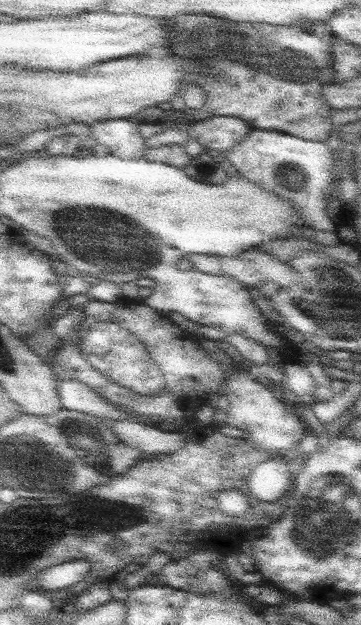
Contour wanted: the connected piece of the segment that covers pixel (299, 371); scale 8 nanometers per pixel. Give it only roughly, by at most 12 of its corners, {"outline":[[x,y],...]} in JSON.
{"outline":[[284,362],[284,385],[307,407],[315,405],[315,379],[307,362]]}

